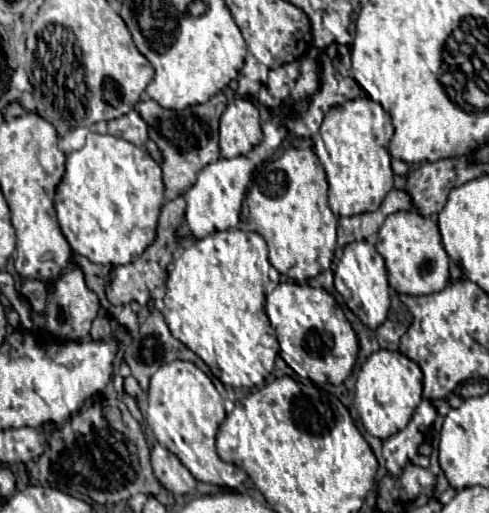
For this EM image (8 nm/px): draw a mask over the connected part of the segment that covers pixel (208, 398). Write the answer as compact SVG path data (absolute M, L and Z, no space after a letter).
M173 360L163 364L151 376L149 408L145 420L155 434L155 440L171 450L199 482L237 488L247 480L247 474L241 468L223 462L215 450L215 434L219 424L225 420L223 398L215 390L209 376L193 362Z

